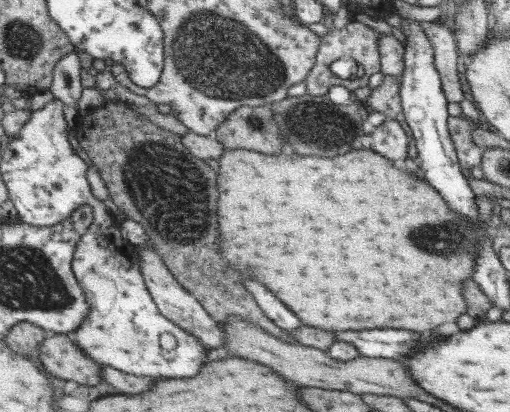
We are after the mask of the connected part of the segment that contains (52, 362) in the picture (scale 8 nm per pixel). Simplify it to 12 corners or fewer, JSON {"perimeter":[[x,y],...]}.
{"perimeter":[[51,334],[38,357],[55,377],[99,385],[103,367],[70,334]]}

